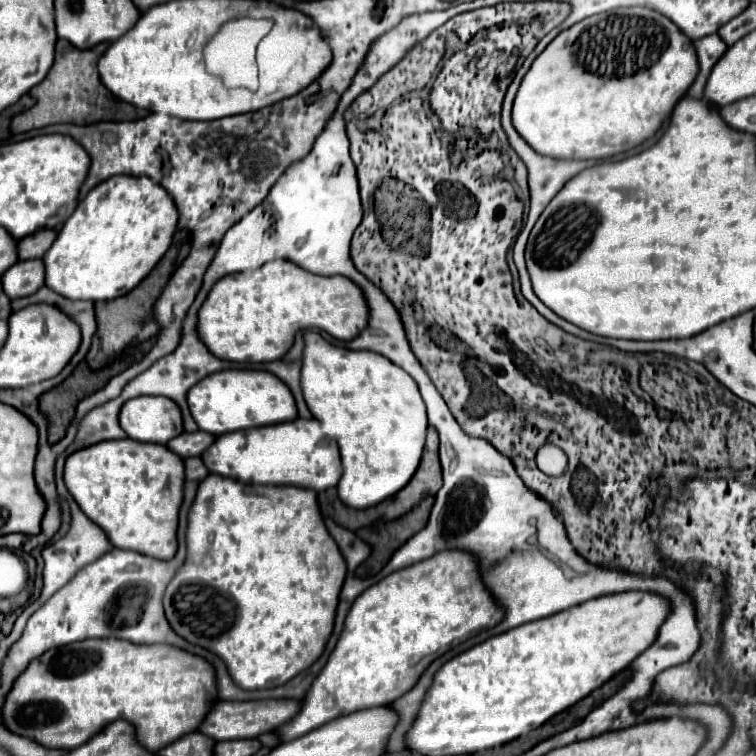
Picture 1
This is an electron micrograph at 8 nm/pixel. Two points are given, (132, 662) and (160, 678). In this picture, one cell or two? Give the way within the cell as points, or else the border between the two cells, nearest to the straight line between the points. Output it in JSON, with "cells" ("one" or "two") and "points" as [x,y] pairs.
{"cells":"one","points":[[154,665]]}

